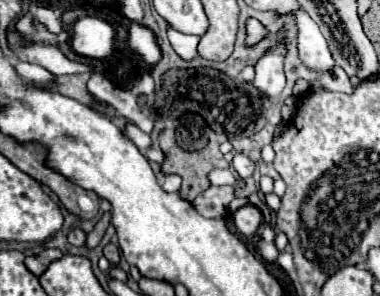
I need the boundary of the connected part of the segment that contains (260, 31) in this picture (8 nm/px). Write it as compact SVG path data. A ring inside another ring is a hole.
M258 19L246 21L246 47L254 47L256 43L260 43L266 37L268 37L268 29Z

